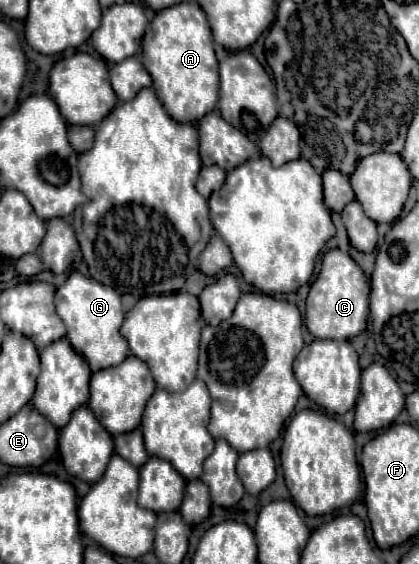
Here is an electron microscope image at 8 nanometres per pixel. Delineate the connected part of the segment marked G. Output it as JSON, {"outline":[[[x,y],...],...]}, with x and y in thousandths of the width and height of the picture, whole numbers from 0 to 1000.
{"outline":[[[174,480],[165,495],[136,512],[131,544],[136,559],[160,580],[165,608],[189,629],[198,629],[212,640],[217,658],[270,651],[308,629],[298,598],[289,598],[284,590],[298,555],[289,544],[289,527],[270,509],[255,509],[227,495],[193,488],[189,480]]]}

